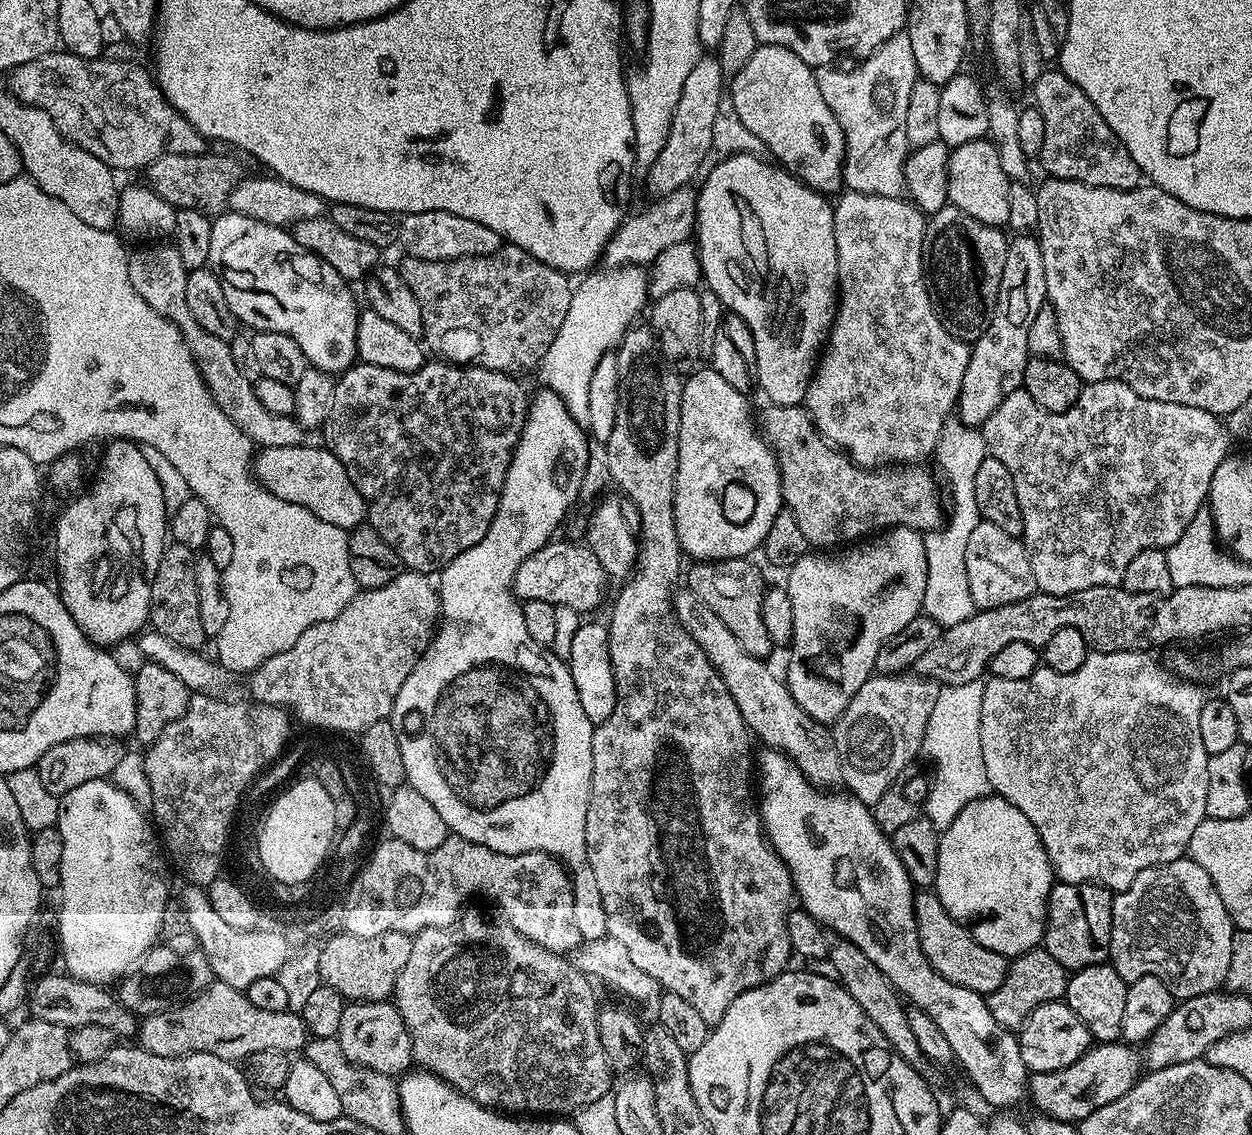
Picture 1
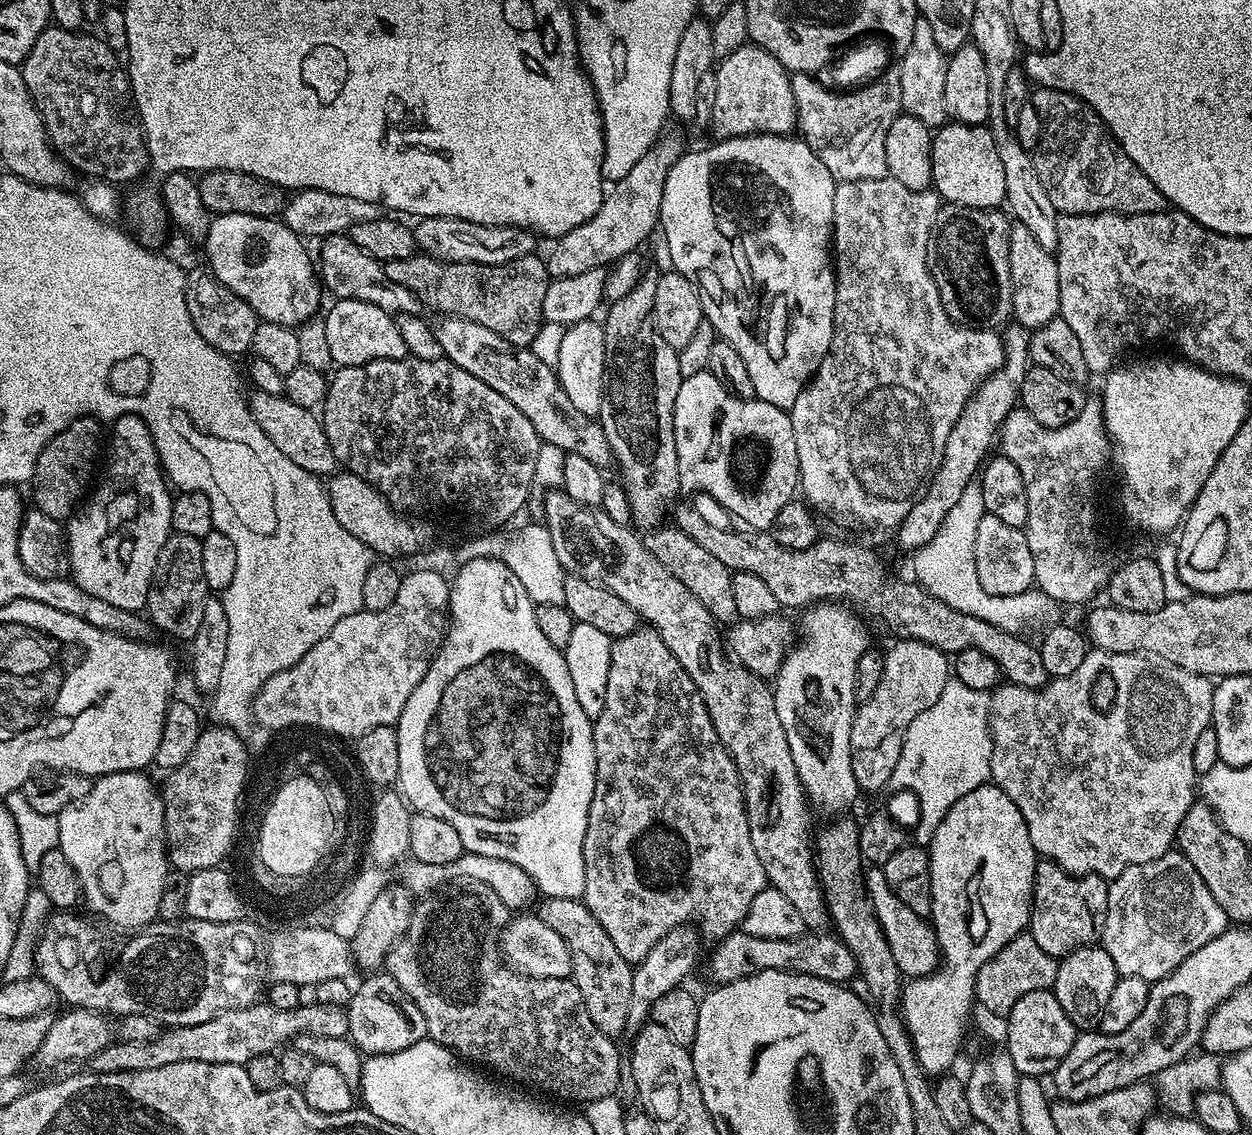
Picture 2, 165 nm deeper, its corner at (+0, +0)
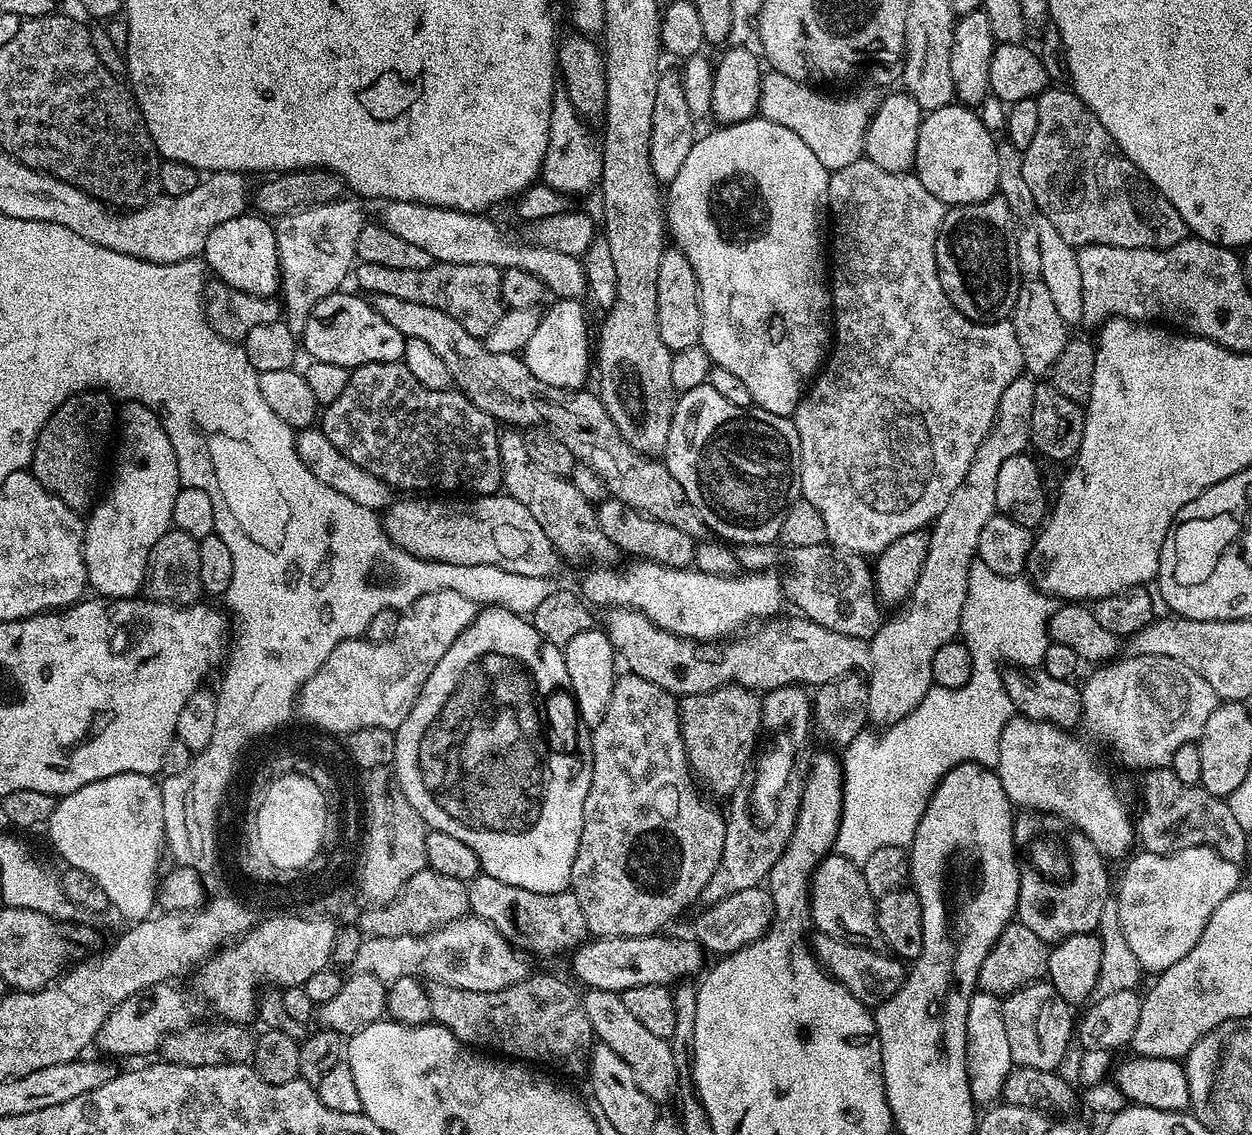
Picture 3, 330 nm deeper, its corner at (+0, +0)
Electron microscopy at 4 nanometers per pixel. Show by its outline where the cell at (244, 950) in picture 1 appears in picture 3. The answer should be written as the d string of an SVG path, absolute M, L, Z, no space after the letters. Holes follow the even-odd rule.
M469 914L446 926L435 928L424 936L369 936L361 939L358 958L354 958L351 967L356 972L365 972L385 982L414 976L427 978L437 984L446 984L451 988L497 992L528 979L530 969L527 958L529 959L515 944L498 934L494 926Z

